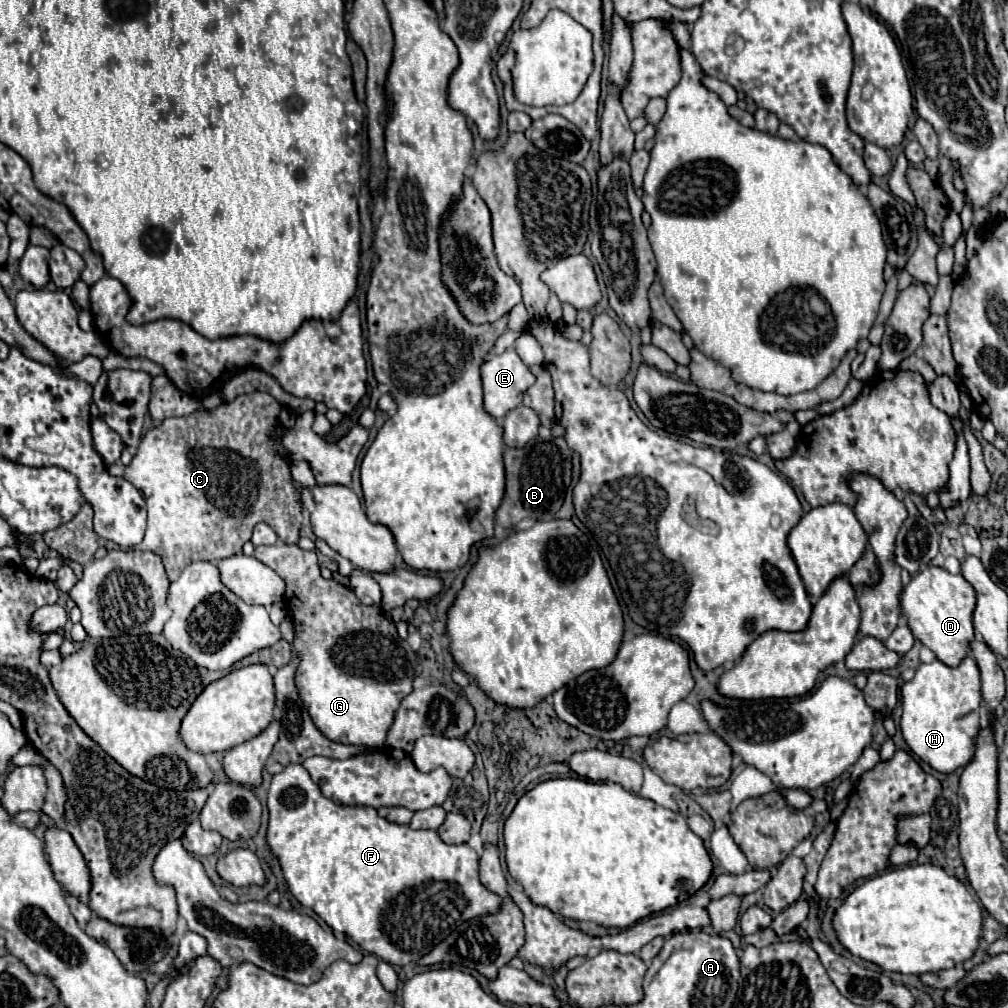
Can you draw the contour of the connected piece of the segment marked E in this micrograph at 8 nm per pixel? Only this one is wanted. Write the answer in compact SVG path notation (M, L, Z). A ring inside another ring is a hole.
M506 349L502 355L488 359L482 365L482 385L484 385L484 409L498 421L522 403L522 395L536 377L530 367L518 357L514 349Z

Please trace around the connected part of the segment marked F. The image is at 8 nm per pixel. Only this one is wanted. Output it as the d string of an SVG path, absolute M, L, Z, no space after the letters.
M288 765L282 773L274 775L272 785L268 789L268 811L270 811L270 823L268 823L268 835L266 841L270 845L270 849L276 853L276 857L280 859L286 883L292 891L292 895L304 905L314 909L314 913L328 925L332 927L332 931L336 933L344 933L346 937L350 937L352 941L356 941L364 951L384 959L390 965L398 965L404 967L408 963L418 963L428 951L430 951L430 941L444 935L444 931L448 931L452 927L452 921L468 921L476 915L486 915L486 913L494 913L500 907L500 897L492 891L488 891L480 881L478 881L478 863L480 857L474 849L470 849L466 843L464 845L446 845L440 835L436 831L414 831L408 825L398 825L398 823L390 823L386 819L382 819L374 807L366 807L366 805L338 805L332 799L324 797L320 787L312 781L312 777L308 775L308 771L302 765Z

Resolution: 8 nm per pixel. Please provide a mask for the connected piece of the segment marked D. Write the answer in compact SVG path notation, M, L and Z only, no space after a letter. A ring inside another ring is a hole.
M924 567L912 575L902 593L902 613L908 617L908 625L916 639L920 639L936 657L948 667L958 667L970 653L974 639L972 611L976 607L976 591L962 575L952 575L940 567Z

